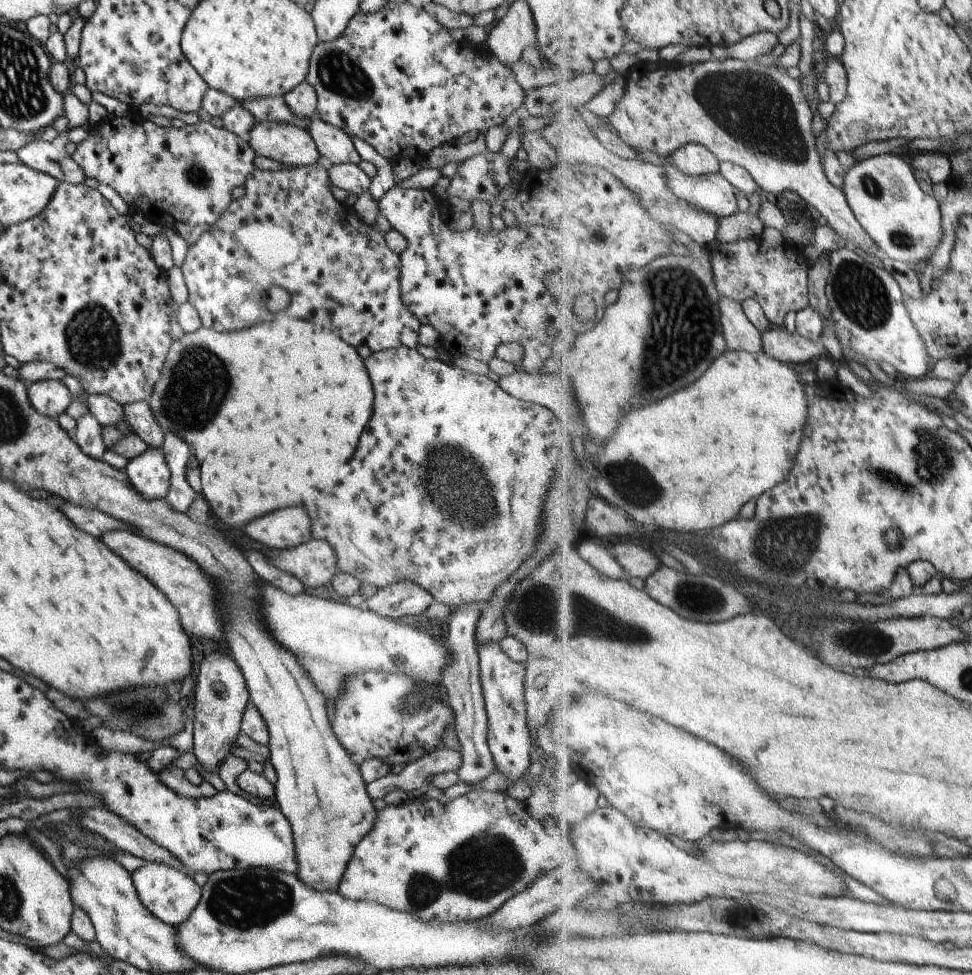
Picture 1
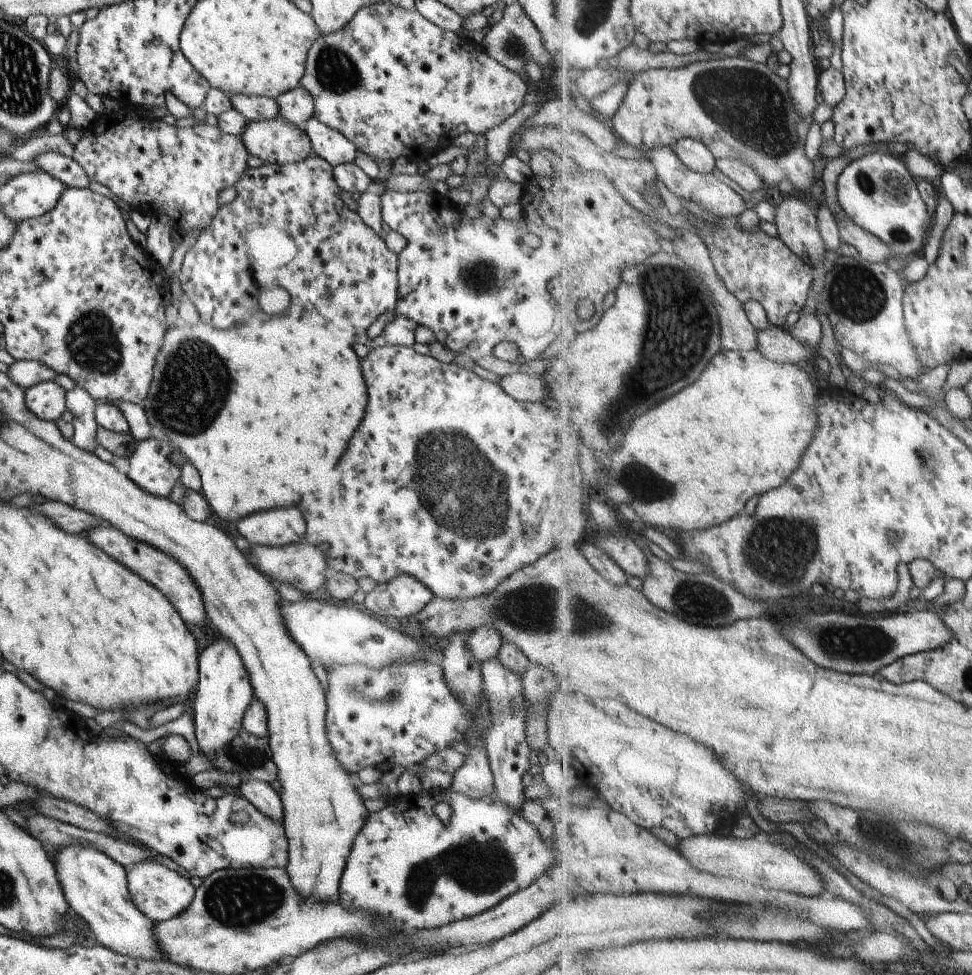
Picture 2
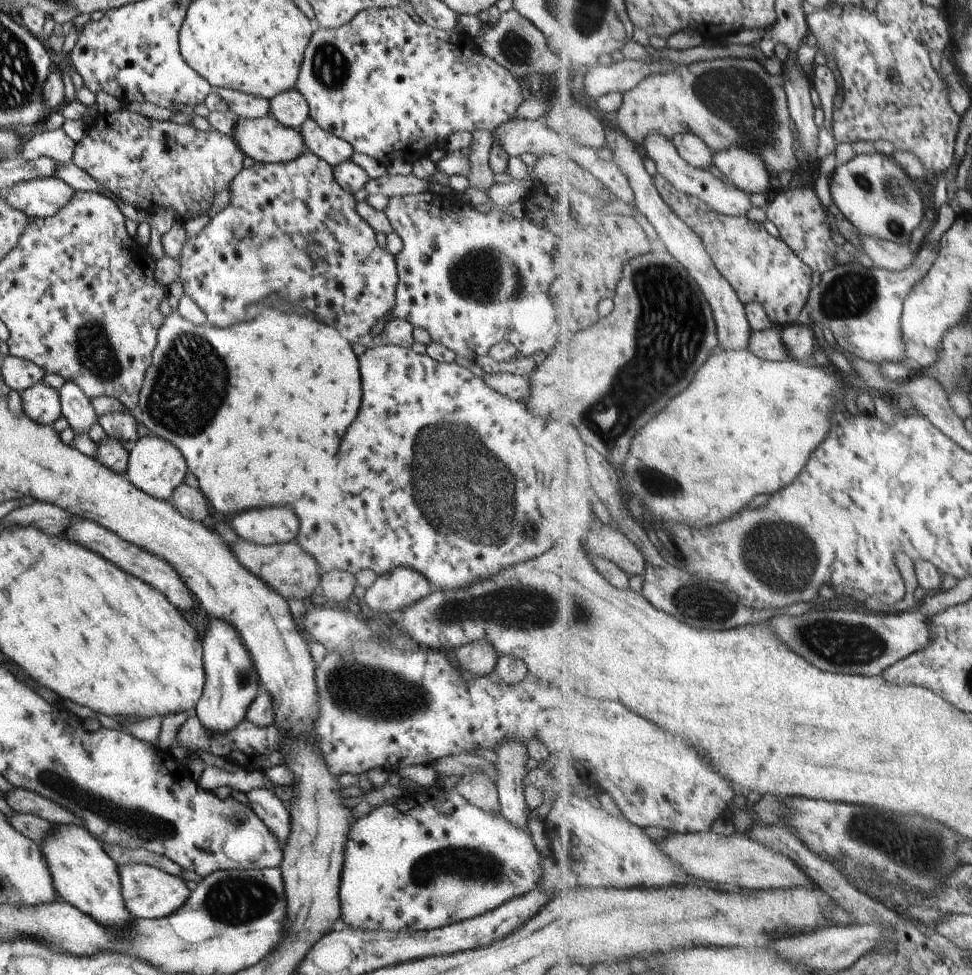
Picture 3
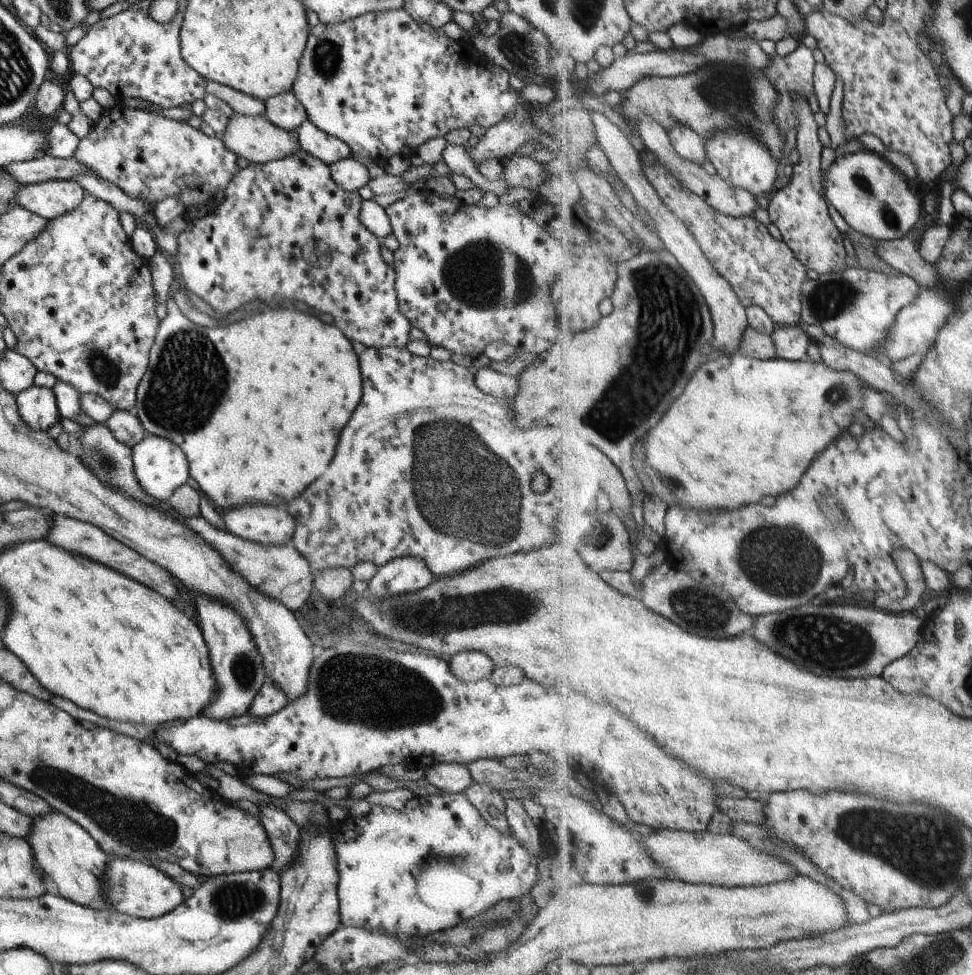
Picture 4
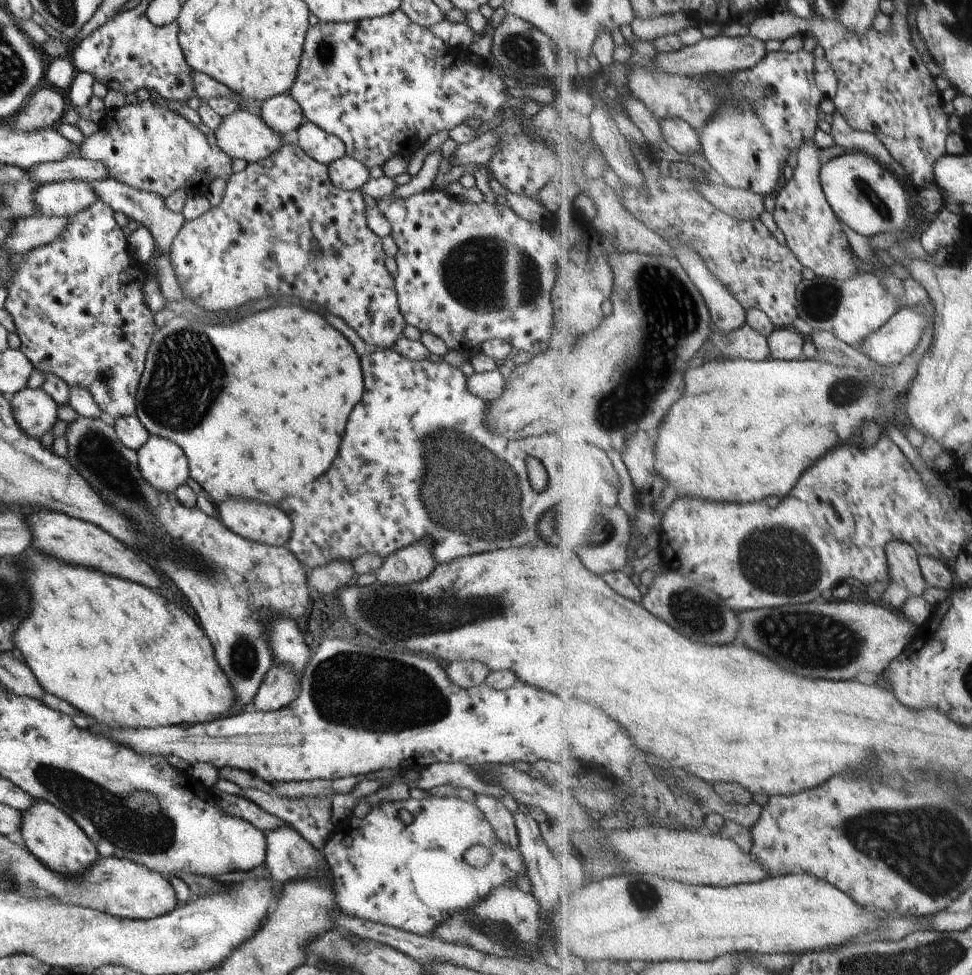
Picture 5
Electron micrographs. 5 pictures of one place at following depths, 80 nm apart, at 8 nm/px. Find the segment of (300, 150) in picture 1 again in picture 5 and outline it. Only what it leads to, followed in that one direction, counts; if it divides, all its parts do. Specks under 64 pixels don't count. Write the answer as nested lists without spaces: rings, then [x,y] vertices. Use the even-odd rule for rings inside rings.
[[[245,108],[222,116],[213,134],[221,152],[246,163],[266,159],[283,144],[282,135],[273,132],[260,116],[250,114]]]

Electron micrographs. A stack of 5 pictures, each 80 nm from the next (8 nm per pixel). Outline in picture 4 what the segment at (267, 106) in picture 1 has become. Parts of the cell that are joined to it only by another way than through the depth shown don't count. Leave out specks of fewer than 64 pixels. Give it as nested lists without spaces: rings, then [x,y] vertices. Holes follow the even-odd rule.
[[[204,80],[205,93],[219,98],[230,108],[231,113],[243,114],[243,116],[261,116],[265,110],[265,104],[257,98],[242,94],[224,85]]]

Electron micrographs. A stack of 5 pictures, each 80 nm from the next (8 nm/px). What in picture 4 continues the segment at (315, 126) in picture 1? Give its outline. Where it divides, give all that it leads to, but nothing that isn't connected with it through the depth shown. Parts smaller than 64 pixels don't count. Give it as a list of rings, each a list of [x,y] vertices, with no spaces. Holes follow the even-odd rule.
[[[303,120],[303,123],[297,128],[297,139],[300,150],[328,166],[337,160],[349,158],[351,155],[347,144],[322,132],[309,120]]]

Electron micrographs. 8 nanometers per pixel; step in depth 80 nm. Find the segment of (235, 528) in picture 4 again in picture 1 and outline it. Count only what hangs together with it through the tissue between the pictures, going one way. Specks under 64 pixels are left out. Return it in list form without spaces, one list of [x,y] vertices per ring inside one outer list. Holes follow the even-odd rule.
[[[303,508],[269,512],[247,522],[241,529],[253,542],[276,551],[303,544],[310,539],[310,520]]]

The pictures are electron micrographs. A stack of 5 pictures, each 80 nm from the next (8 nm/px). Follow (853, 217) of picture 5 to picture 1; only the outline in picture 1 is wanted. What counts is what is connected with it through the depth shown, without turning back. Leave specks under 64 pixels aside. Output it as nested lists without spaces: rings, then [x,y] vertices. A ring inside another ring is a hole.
[[[902,154],[876,155],[857,162],[845,171],[841,188],[844,190],[847,202],[855,213],[857,220],[875,239],[881,251],[885,252],[892,260],[911,263],[914,270],[919,273],[925,262],[936,254],[945,232],[941,200],[929,196],[921,190],[917,178],[915,178],[912,164],[903,160]]]

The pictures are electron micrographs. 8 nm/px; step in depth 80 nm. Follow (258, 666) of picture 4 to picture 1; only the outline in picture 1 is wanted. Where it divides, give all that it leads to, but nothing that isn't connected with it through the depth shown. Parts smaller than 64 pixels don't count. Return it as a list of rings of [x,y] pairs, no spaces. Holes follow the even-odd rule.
[[[213,652],[205,656],[199,664],[199,673],[193,680],[192,751],[203,768],[216,772],[240,733],[242,712],[250,699],[249,693],[234,658],[223,652]]]

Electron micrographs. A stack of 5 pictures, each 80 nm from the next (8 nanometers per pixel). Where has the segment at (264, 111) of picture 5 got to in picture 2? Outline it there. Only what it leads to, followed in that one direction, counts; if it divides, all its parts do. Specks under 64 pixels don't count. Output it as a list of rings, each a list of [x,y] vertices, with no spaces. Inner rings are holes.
[[[299,85],[274,99],[278,106],[278,116],[295,126],[301,127],[312,116],[311,95]]]

